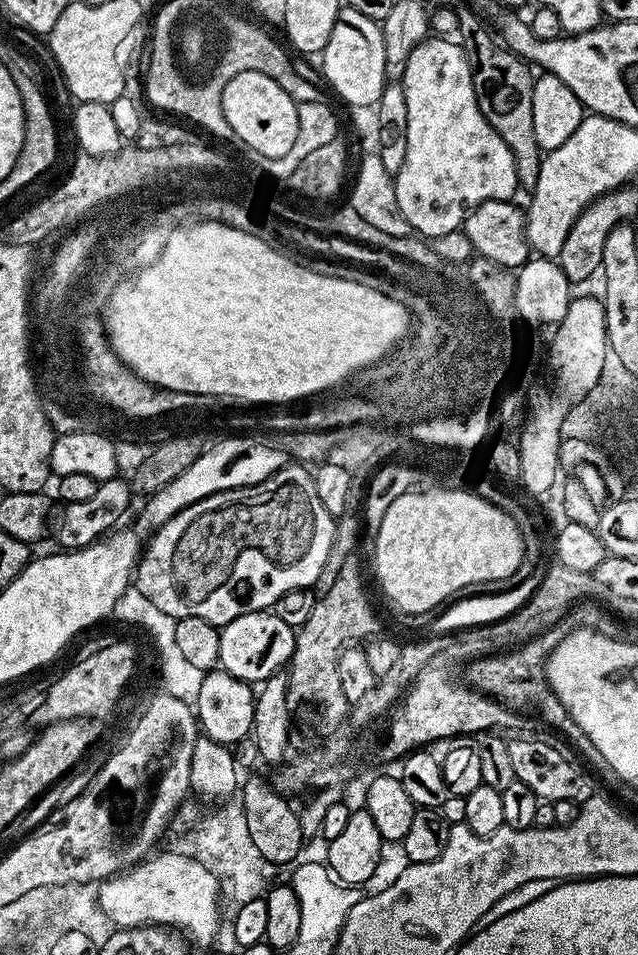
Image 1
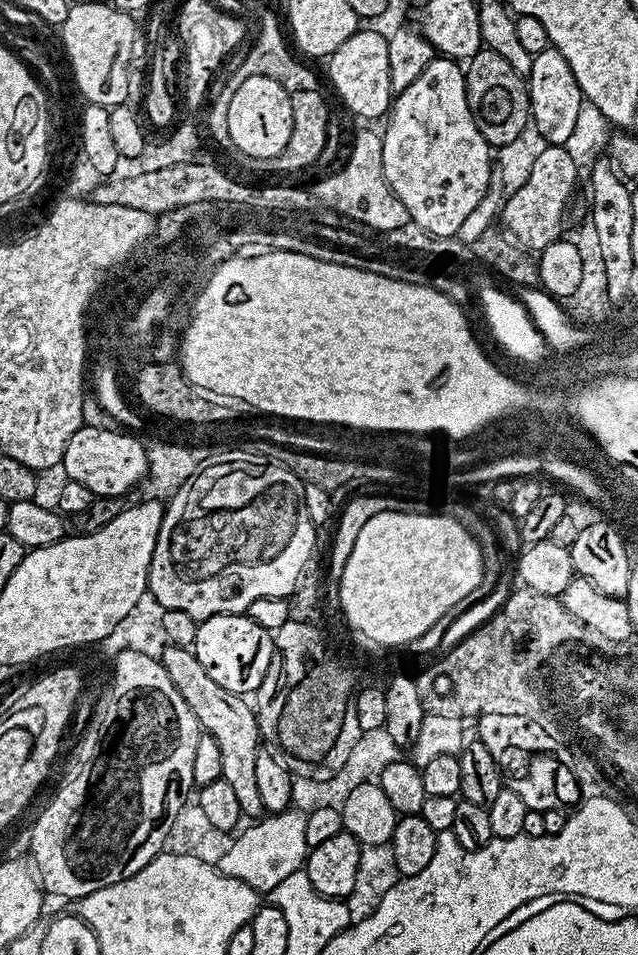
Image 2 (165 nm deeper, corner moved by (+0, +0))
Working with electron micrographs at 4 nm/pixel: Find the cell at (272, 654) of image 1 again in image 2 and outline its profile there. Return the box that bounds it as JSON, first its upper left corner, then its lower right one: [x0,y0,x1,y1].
[194,614,277,694]

